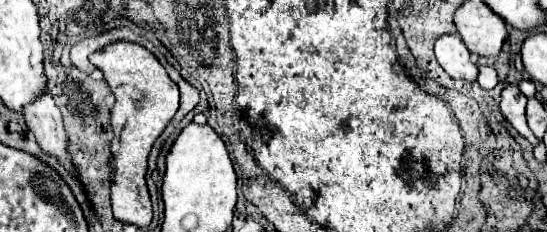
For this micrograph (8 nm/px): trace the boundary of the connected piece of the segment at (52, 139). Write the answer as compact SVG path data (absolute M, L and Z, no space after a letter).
M44 93L44 97L38 97L38 101L32 101L32 105L24 107L24 119L28 129L34 133L40 147L52 155L58 157L58 161L64 163L66 169L70 169L74 175L76 167L70 161L70 155L66 151L66 133L60 109L56 107L50 93Z

